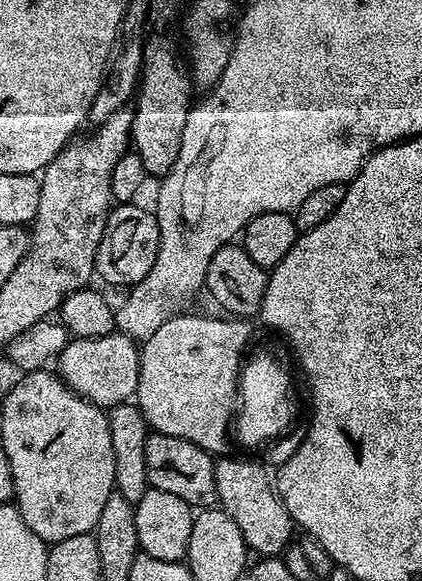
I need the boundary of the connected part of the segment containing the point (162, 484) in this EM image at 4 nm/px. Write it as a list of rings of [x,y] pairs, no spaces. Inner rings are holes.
[[[153,432],[144,444],[144,462],[146,463],[148,484],[151,488],[167,491],[169,495],[178,495],[178,499],[182,499],[197,510],[217,504],[214,481],[216,461],[213,454],[207,453],[202,447],[198,447],[186,439],[178,439],[174,435]]]

